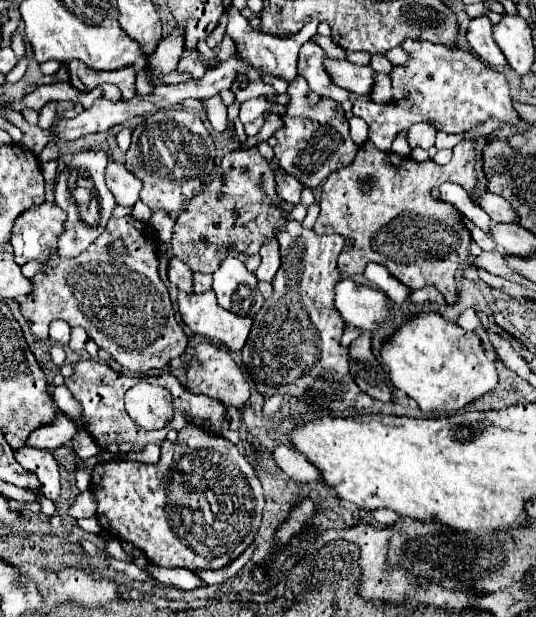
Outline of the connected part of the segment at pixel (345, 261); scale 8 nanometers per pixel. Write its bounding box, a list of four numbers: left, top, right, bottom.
[313,139,479,305]

